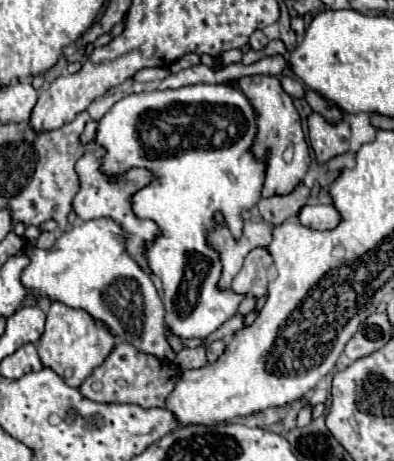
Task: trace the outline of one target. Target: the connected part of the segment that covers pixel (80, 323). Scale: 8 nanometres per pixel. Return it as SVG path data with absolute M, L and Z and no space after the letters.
M52 302L46 316L46 330L36 348L46 368L52 368L68 386L78 388L94 372L94 368L104 362L114 344L114 336L100 322L92 320L84 310L74 310L66 304Z

